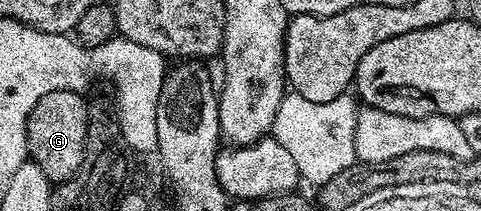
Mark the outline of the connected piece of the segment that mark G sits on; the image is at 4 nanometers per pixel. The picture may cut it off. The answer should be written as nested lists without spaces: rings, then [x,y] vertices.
[[[55,90],[38,104],[28,114],[28,153],[31,161],[46,172],[49,183],[61,184],[68,182],[78,172],[84,159],[86,148],[86,128],[90,111],[84,103],[85,95],[68,90]]]

